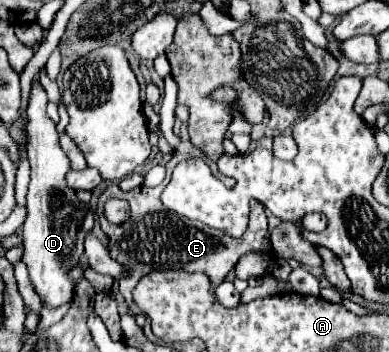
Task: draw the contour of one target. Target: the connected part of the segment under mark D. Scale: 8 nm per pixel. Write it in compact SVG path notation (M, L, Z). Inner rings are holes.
M39 83L31 89L29 99L29 145L27 155L31 163L31 183L27 193L27 219L23 223L23 261L29 267L29 277L49 307L63 305L73 299L71 281L67 281L67 269L79 263L83 255L83 241L87 231L93 227L95 213L89 209L87 203L81 203L73 189L65 185L65 175L69 171L69 161L59 145L59 135L55 123L49 119L47 111L47 95Z

